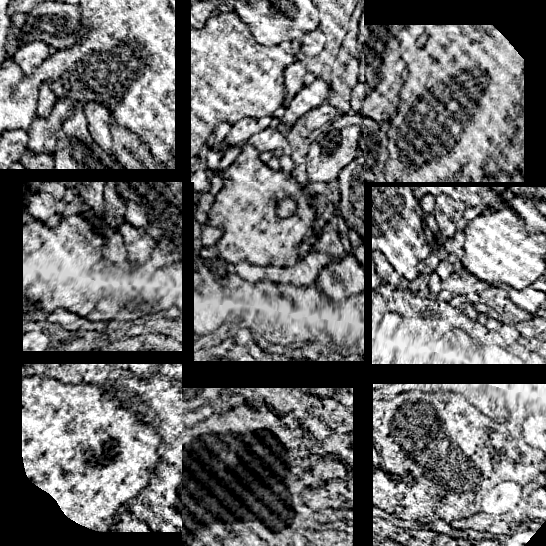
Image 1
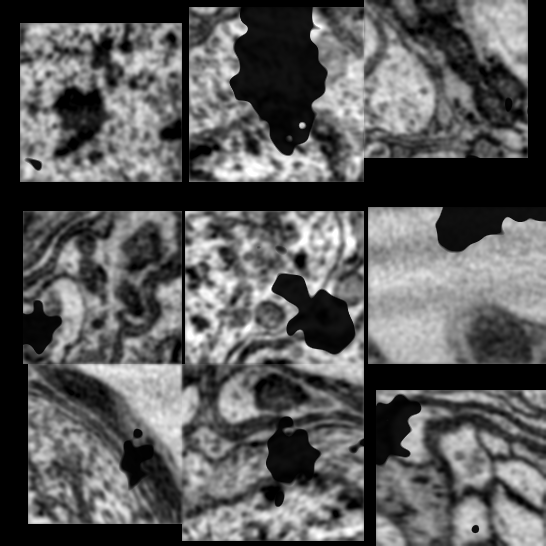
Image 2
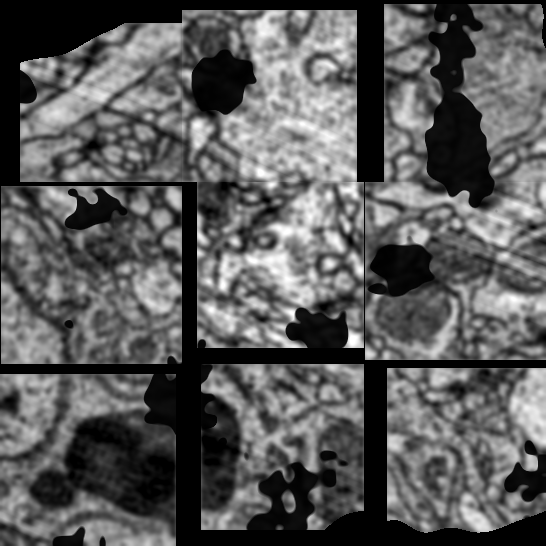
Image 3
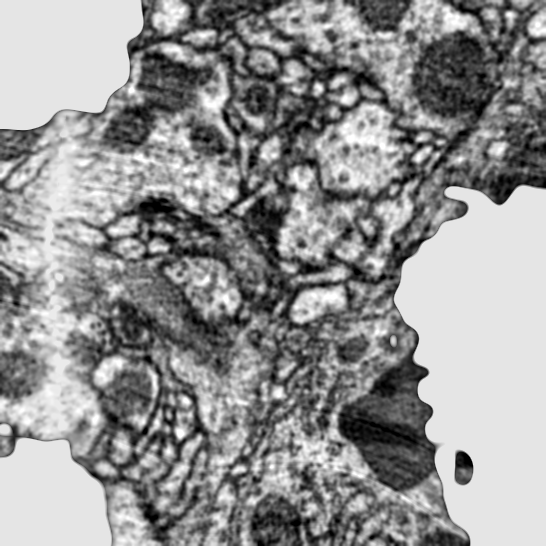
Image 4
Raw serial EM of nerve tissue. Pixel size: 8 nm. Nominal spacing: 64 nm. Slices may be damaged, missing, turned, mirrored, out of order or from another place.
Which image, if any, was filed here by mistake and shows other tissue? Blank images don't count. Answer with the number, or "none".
2

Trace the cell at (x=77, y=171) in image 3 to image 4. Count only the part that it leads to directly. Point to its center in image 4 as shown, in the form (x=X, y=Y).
(x=361, y=152)

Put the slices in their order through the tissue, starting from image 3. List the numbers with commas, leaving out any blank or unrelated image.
3, 1, 4

